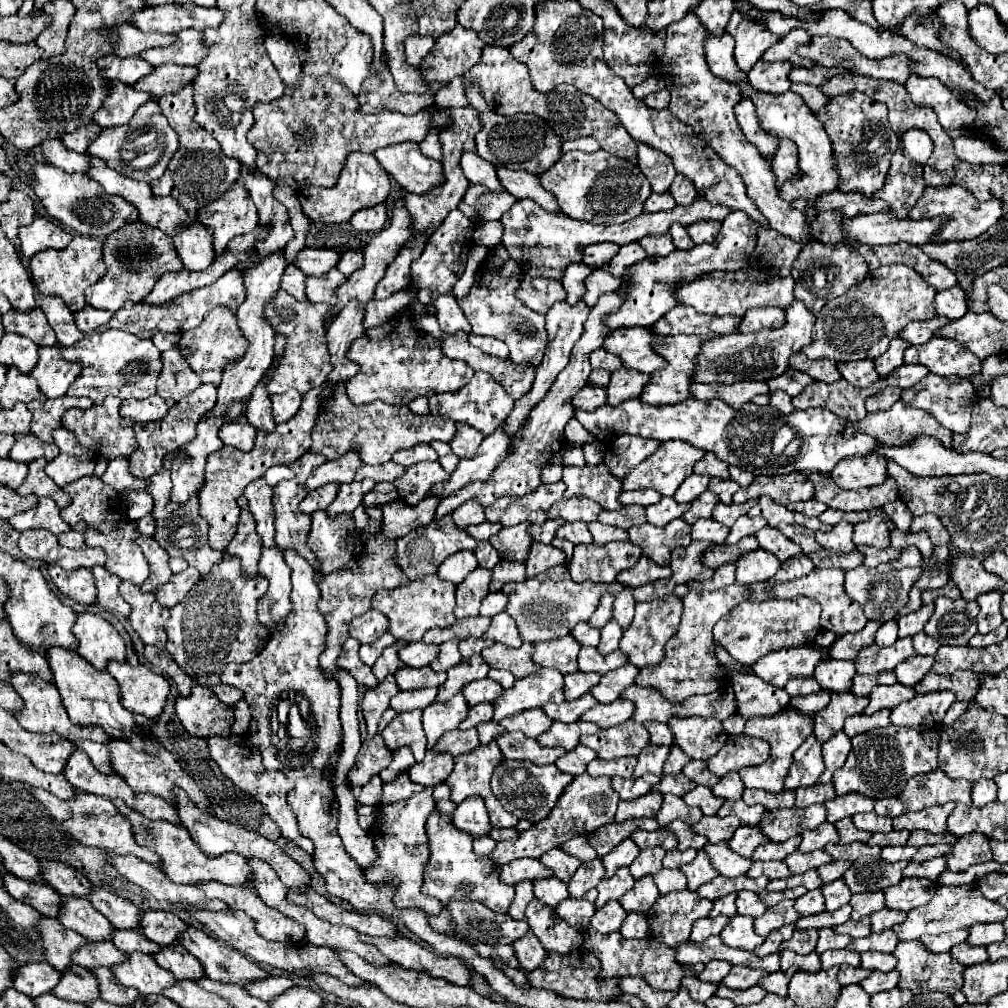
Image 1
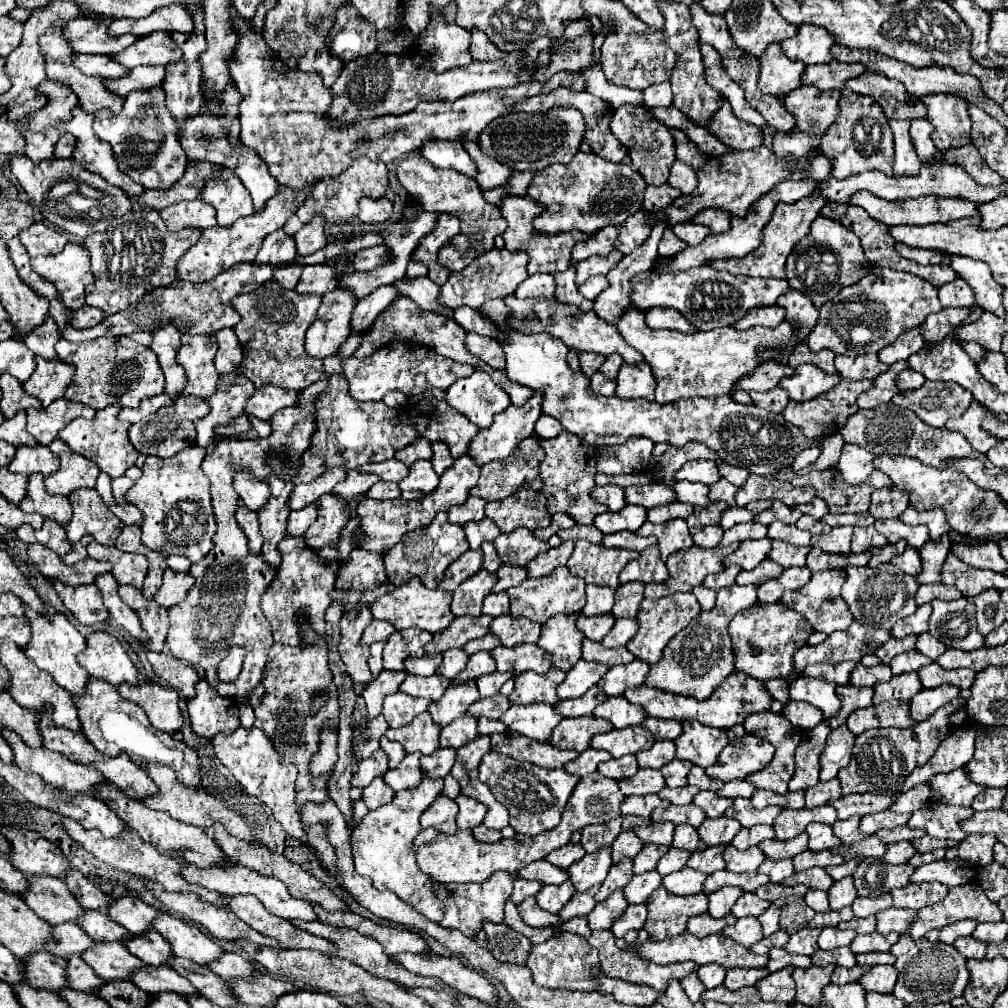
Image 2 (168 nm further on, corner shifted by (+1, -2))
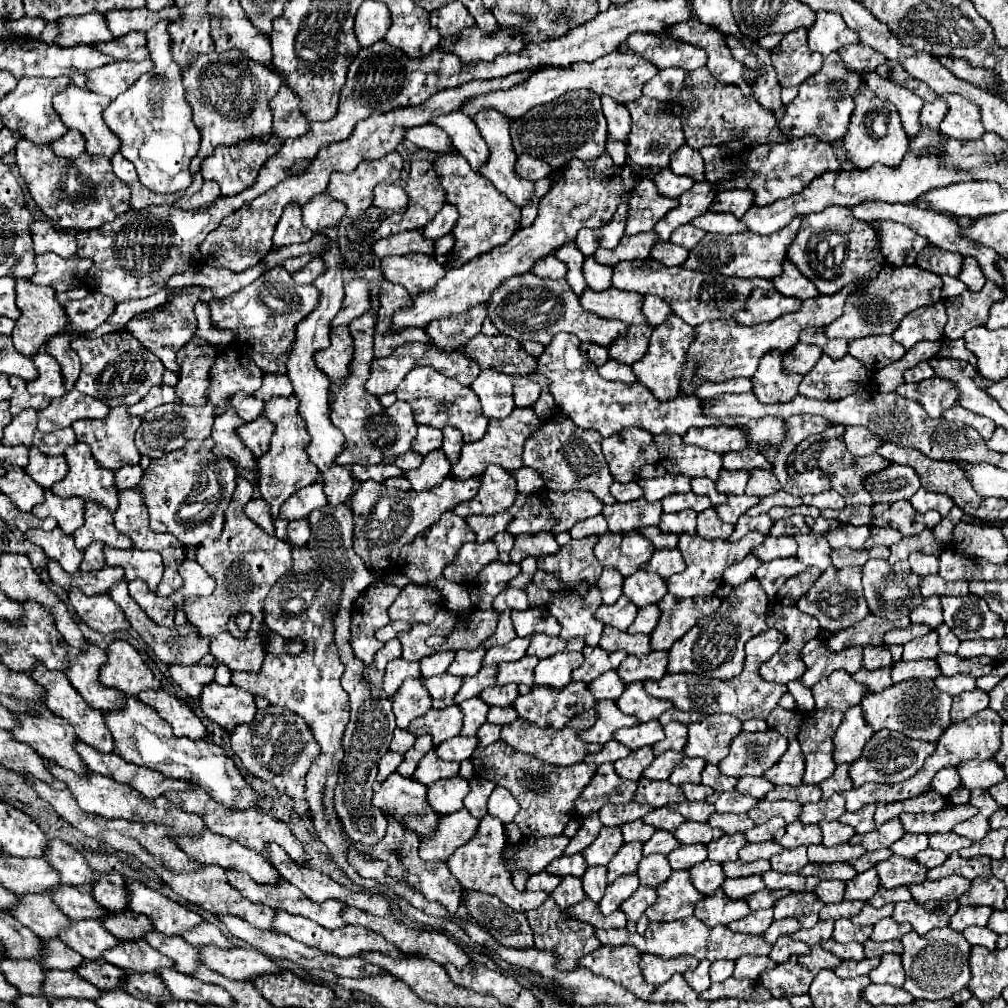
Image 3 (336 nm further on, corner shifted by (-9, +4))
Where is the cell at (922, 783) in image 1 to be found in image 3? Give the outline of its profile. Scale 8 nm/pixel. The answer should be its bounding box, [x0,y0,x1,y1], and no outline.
[957,759,1005,791]

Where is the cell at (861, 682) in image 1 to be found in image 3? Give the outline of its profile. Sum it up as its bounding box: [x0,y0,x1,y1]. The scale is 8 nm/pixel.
[863,647,893,671]

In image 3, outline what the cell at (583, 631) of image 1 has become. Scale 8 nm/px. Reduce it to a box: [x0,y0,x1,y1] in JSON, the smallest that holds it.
[595,595,637,631]

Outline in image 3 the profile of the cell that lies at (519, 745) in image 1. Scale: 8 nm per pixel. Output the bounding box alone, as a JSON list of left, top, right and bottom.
[501,709,601,767]

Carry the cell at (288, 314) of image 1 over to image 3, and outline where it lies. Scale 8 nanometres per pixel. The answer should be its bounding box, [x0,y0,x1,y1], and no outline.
[209,267,319,373]

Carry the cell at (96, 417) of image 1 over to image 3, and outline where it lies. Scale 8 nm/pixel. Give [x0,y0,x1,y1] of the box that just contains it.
[71,405,141,469]

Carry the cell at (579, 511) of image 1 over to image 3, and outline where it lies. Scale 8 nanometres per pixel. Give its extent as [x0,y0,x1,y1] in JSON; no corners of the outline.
[523,421,615,505]

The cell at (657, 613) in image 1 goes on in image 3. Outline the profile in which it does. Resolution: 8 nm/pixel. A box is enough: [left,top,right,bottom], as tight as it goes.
[651,593,721,651]

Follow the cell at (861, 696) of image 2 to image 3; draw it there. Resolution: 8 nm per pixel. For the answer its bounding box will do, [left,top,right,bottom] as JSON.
[853,669,893,693]

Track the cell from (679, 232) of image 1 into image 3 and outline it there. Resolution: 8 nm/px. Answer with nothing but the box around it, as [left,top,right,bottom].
[691,211,745,235]

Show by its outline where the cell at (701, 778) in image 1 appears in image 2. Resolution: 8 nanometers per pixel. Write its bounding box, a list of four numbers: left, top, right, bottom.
[689,767,723,791]

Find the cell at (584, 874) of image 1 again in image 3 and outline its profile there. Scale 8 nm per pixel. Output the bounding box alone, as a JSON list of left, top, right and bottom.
[583,829,623,867]

